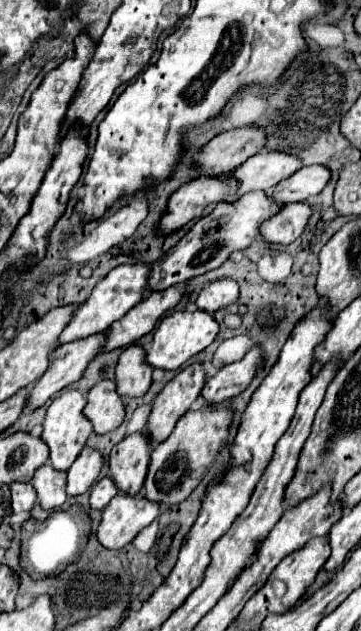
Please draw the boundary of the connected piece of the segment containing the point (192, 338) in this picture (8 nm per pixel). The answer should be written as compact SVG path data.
M195 310L195 312L171 312L169 316L165 316L159 326L155 328L155 336L153 336L153 346L151 350L147 350L147 362L153 368L163 368L163 370L177 370L181 368L189 358L193 358L195 354L199 354L201 350L205 350L217 336L219 332L219 324L217 320L205 312L205 310Z

